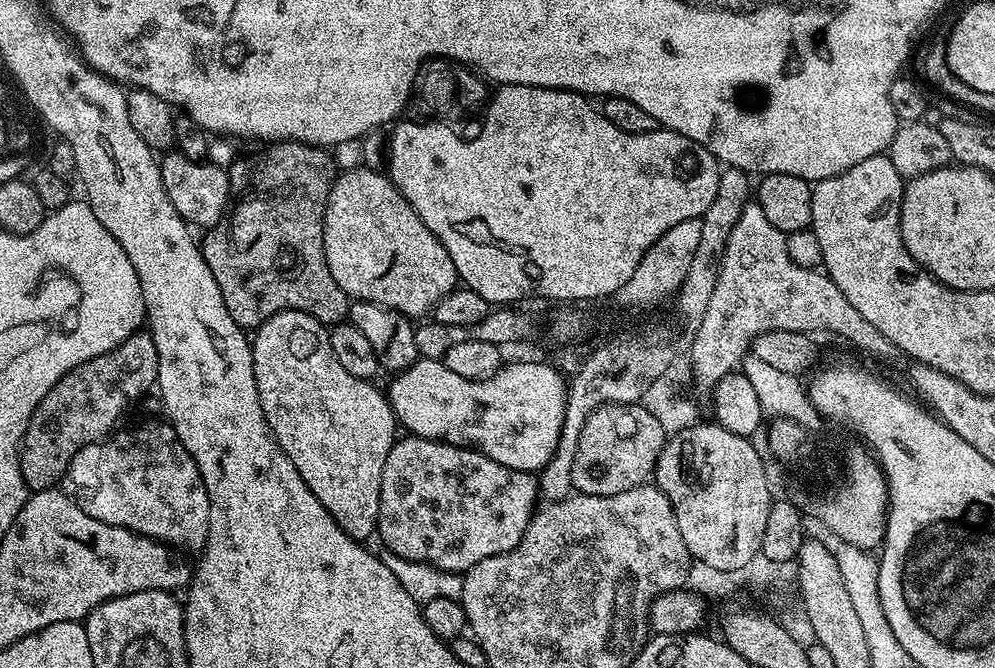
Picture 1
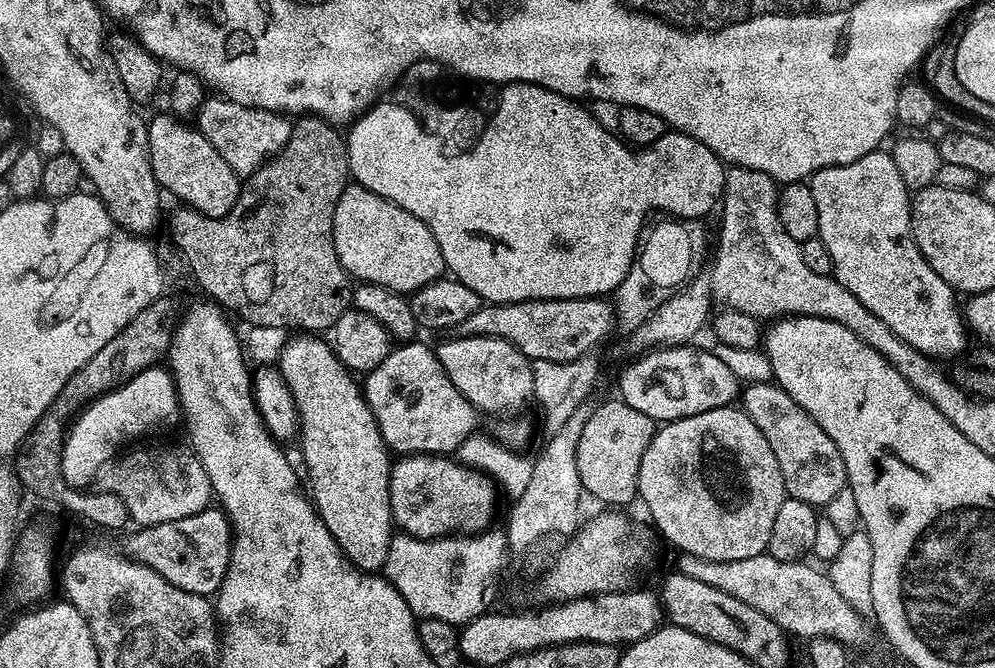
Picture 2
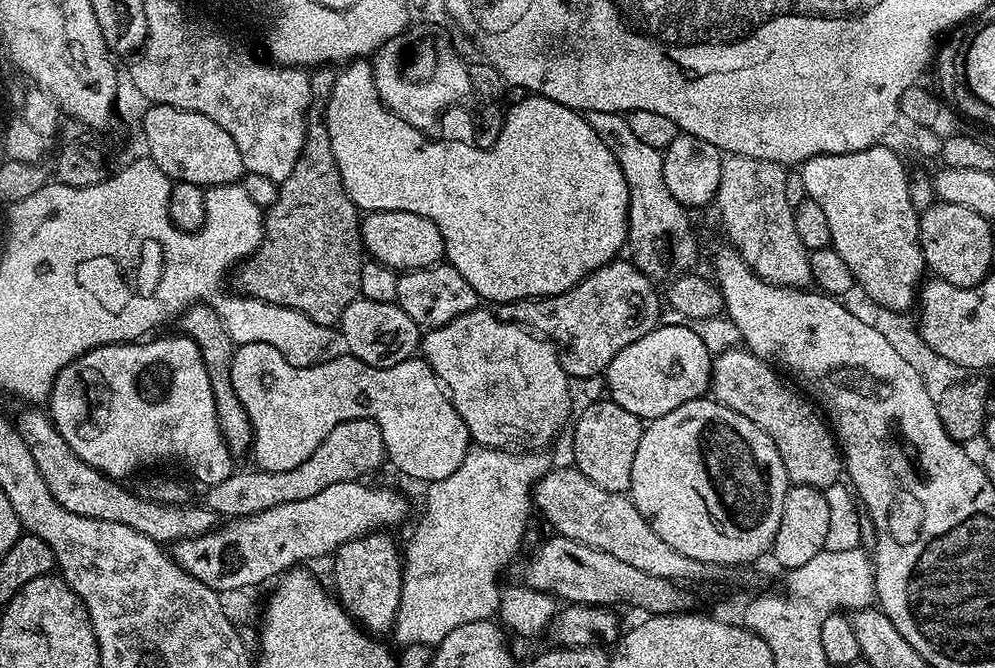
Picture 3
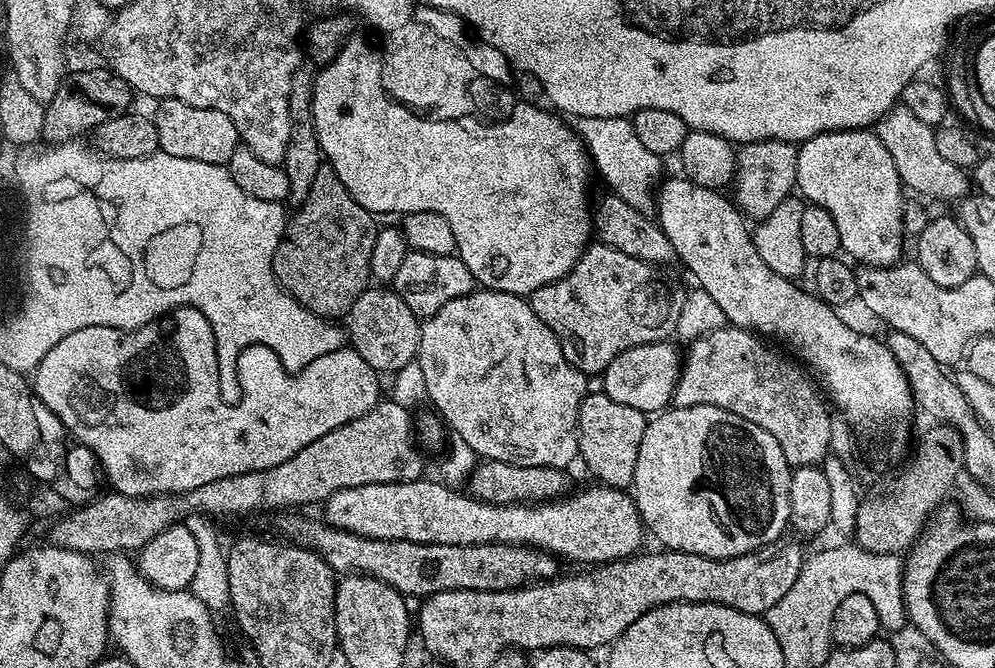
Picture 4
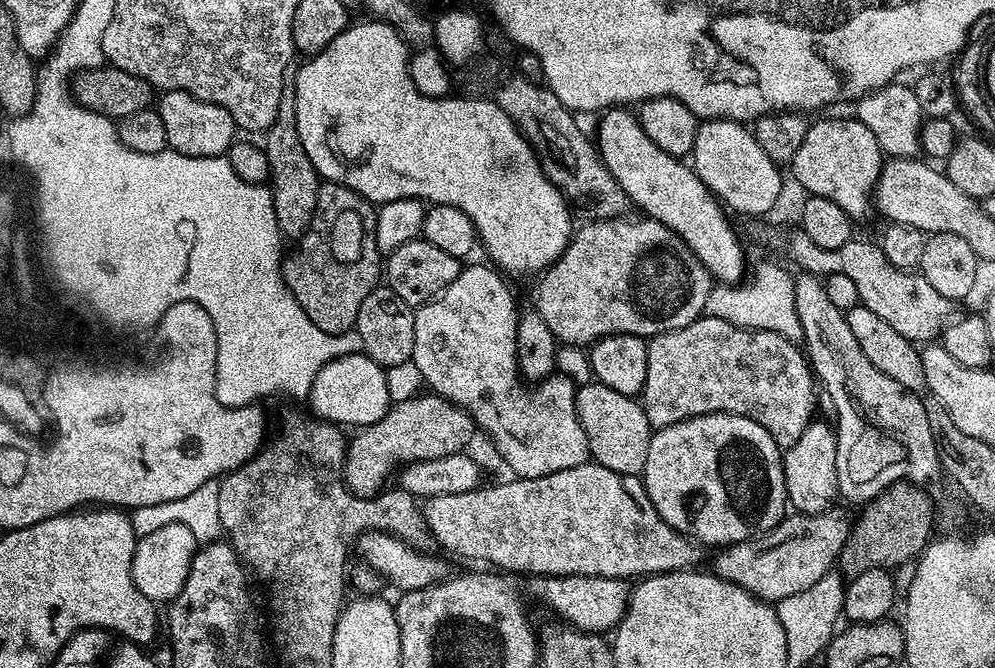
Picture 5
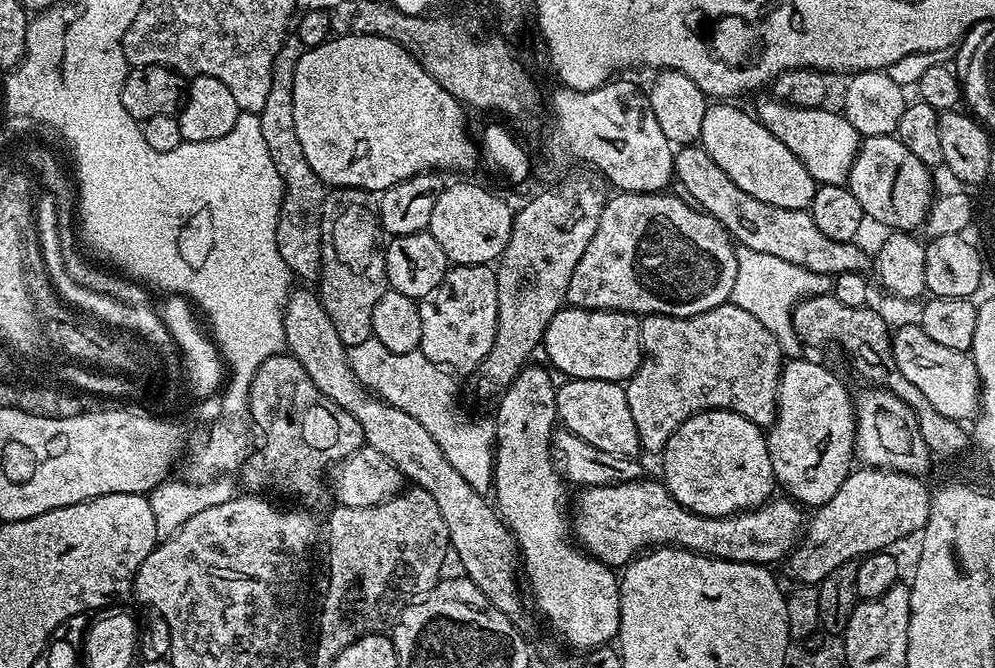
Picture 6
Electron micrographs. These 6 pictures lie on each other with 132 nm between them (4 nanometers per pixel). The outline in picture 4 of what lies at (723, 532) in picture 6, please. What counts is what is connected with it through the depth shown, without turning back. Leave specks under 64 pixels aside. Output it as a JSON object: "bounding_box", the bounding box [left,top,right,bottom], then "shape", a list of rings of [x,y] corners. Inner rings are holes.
{"bounding_box":[323,478,646,566],"shape":[[[421,478],[411,480],[410,482],[386,482],[385,484],[371,484],[370,486],[350,486],[350,490],[338,490],[331,498],[323,501],[324,508],[323,519],[329,525],[338,530],[344,530],[350,534],[356,534],[362,538],[374,538],[375,540],[405,540],[406,542],[418,542],[419,544],[527,544],[529,548],[541,548],[544,552],[550,552],[553,556],[563,560],[573,560],[580,566],[599,566],[608,564],[612,560],[625,560],[627,556],[635,556],[645,547],[644,536],[646,529],[642,518],[636,509],[636,502],[631,495],[623,488],[608,488],[605,484],[599,482],[593,483],[593,488],[584,488],[581,492],[573,491],[571,494],[565,494],[559,500],[546,500],[542,504],[487,504],[477,500],[471,494],[463,494],[455,487],[447,483],[439,484],[436,480]]]}

